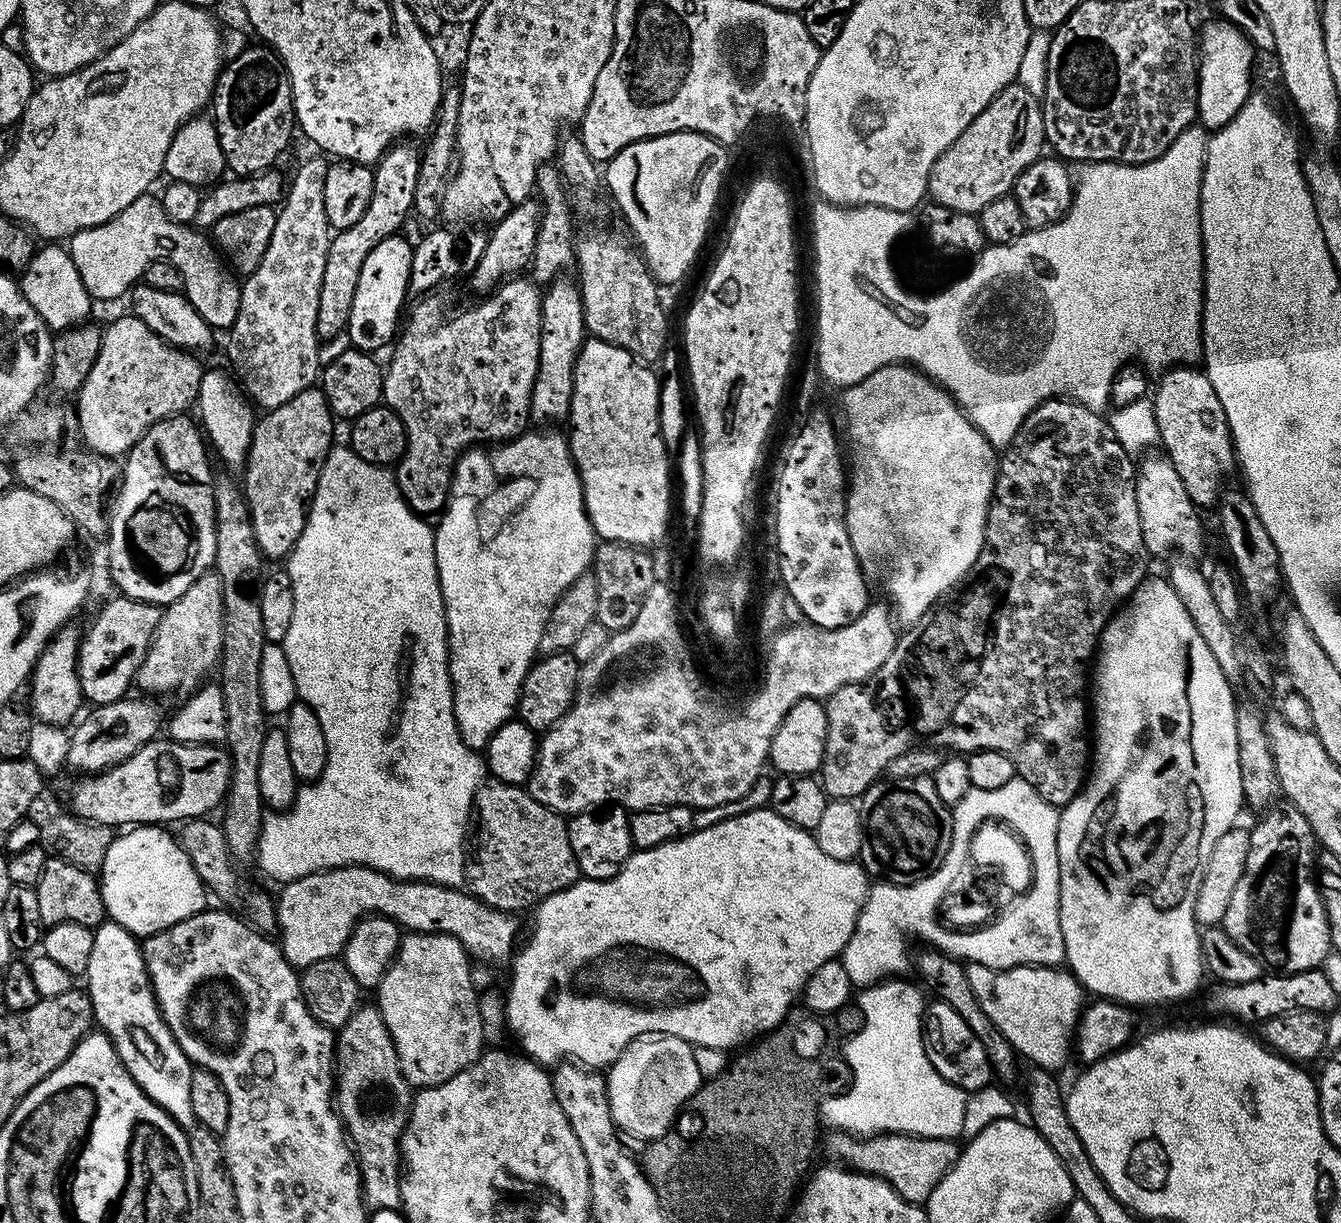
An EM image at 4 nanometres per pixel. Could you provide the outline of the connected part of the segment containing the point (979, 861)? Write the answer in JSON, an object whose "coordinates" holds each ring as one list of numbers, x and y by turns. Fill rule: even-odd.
{"coordinates":[[1017,778,1006,782,1006,786,998,786,998,790,978,790,972,787,966,798,954,805,951,813,950,850,938,870,907,886,876,882,869,887,868,897,854,926,854,934,846,942,842,953,846,974,850,974,853,985,876,984,895,974,896,932,900,936,917,936,918,939,925,940,925,945,947,952,961,961,991,968,1017,968,1023,964,1060,966,1065,963,1060,925,1060,863,1056,845,1059,811,1053,805,1047,804,1038,794,1038,790,1034,790,1034,786],[974,870,978,870,978,878,988,870,990,874,998,874,999,887,1009,888,1012,896,990,901,983,918,974,922,978,928,968,932,968,926,962,919,944,916,944,911,948,907,959,908,962,912,967,910,968,880,972,882,977,879]]}

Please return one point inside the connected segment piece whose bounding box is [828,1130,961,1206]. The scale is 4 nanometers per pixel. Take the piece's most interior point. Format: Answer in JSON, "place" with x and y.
{"place":[912,1165]}

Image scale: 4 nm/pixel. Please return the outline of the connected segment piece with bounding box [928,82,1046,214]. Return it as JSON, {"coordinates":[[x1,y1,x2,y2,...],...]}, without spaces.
{"coordinates":[[1019,82,1006,86,934,162,928,175,931,203,978,214,990,202,1009,195,1018,174,1041,159,1045,148,1041,101]]}

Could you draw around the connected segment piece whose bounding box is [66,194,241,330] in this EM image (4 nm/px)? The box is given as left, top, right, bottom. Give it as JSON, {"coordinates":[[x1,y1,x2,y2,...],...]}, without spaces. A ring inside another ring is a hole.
{"coordinates":[[145,194,134,198,134,202,130,202,130,206,126,206,126,210,122,210,114,218,73,234,66,247,74,266,78,266,78,274,82,274,82,286,86,286,93,301,118,299,124,291,125,295,143,277,145,270,155,260,168,260,180,272,183,295,187,296,200,317,212,329,231,329,234,318,238,318,241,281,234,275,233,269,225,263,215,243,203,231,170,219,155,195]]}

